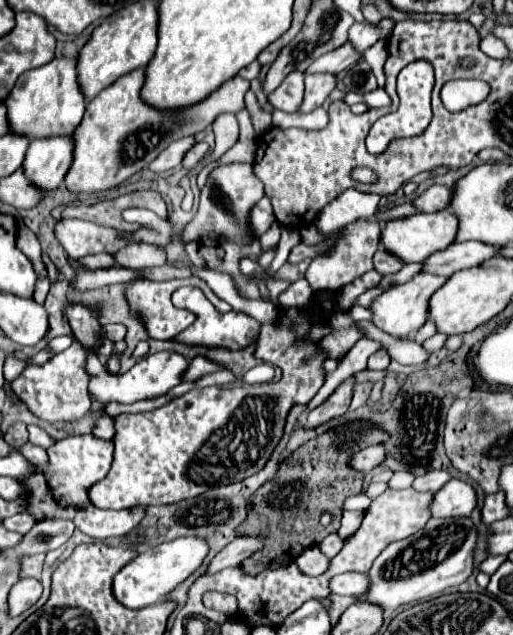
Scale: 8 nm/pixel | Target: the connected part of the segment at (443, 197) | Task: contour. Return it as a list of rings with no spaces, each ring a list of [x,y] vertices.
[[[431,186],[423,196],[419,196],[417,200],[413,200],[413,204],[421,212],[445,210],[449,206],[451,194],[453,194],[453,186]]]

